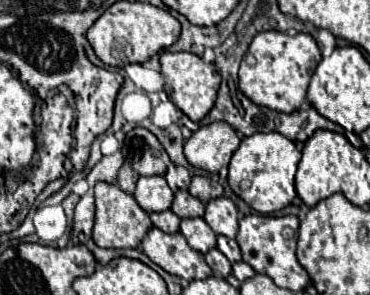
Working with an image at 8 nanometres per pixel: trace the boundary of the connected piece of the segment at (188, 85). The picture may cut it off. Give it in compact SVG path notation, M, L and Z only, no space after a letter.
M162 52L160 54L160 66L162 66L162 76L166 80L166 86L170 90L170 100L192 120L200 122L210 108L216 102L216 94L222 82L220 72L216 70L214 64L206 64L200 56L190 54L190 52Z

